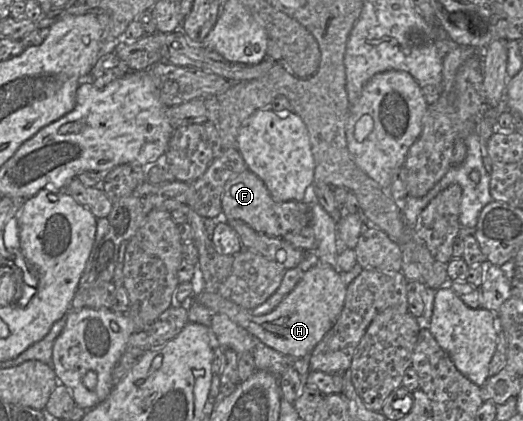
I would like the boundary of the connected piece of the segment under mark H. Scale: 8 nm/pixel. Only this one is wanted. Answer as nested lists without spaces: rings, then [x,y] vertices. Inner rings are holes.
[[[318,263],[305,271],[294,289],[284,297],[281,303],[273,311],[265,315],[255,316],[251,311],[223,298],[218,293],[210,293],[205,290],[195,296],[194,299],[199,304],[208,308],[211,312],[226,315],[232,322],[241,326],[262,343],[281,354],[291,358],[308,358],[313,349],[333,327],[341,314],[347,287],[348,286],[346,286],[341,279],[341,271],[338,271],[329,265]]]

